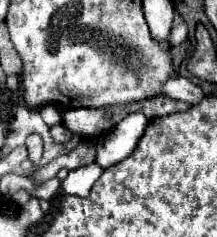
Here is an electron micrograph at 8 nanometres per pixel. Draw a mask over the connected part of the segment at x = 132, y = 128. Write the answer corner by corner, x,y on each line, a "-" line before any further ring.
134,112
134,114
128,114
114,130
112,134
108,132
102,142
100,142
100,148
96,144
96,150
98,150
98,156
96,156
96,164
100,168
110,168
114,164
118,164
120,160
128,158
134,150
134,146
138,144
138,140
142,138
144,130
148,126
148,120
144,114
140,112

